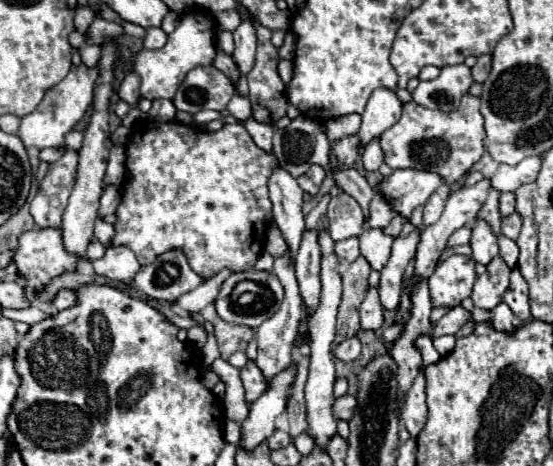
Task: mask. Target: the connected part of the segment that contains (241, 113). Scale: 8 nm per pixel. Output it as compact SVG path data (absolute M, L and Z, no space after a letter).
M233 95L233 99L229 101L227 105L229 113L239 119L239 121L245 121L249 115L251 115L251 105L249 105L249 99L247 97L239 97L239 95Z

